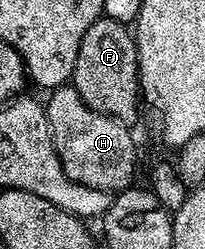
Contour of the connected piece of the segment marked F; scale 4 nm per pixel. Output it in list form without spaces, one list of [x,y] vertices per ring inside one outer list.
[[[103,17],[88,25],[88,33],[84,33],[84,41],[80,41],[80,49],[76,53],[72,86],[92,109],[111,115],[113,119],[130,121],[138,111],[138,103],[140,107],[140,88],[138,47],[127,24]]]

